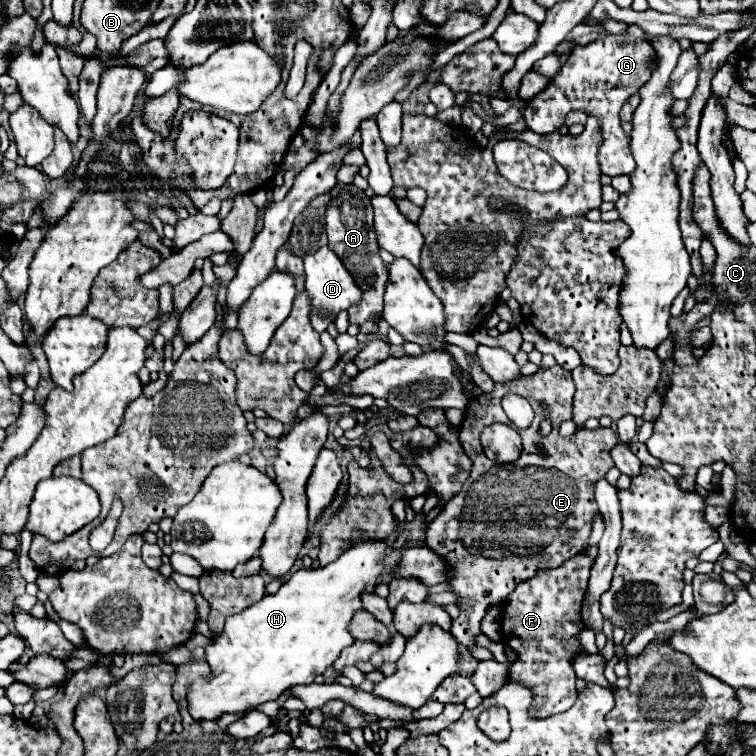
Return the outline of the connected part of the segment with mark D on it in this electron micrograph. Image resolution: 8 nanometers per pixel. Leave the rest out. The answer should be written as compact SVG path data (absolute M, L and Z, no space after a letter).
M327 246L319 248L315 254L305 256L303 262L305 262L305 290L309 294L311 304L309 320L317 332L325 332L327 326L335 322L341 310L347 310L357 300L361 300L361 290L355 286L355 280L349 276L349 272L345 272L345 266L341 266L337 254L333 254L333 250L329 250Z

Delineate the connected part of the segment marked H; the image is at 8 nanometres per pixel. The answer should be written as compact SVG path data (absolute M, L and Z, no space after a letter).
M355 538L353 546L345 550L333 564L319 570L295 572L275 594L265 594L259 602L251 604L237 616L225 622L221 638L217 636L205 648L205 662L211 668L209 678L197 678L191 682L187 692L187 704L193 720L217 720L223 714L247 714L249 710L277 700L281 694L297 684L311 684L315 676L323 674L341 654L343 648L355 640L349 636L349 620L357 610L363 608L361 592L375 590L381 574L381 554L389 546L379 540Z

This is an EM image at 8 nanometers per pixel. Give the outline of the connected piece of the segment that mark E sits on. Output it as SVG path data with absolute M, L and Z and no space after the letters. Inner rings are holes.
M557 364L551 370L539 370L535 378L531 376L531 378L517 378L507 383L496 382L491 396L489 393L482 393L467 404L465 422L461 424L459 438L465 452L473 460L473 472L469 480L463 484L461 494L455 496L443 508L443 512L427 526L425 534L427 548L431 548L435 554L441 554L441 558L449 566L447 582L451 584L451 592L459 598L457 600L459 618L453 620L451 634L459 644L461 662L457 674L441 682L441 688L437 688L435 698L453 698L453 702L465 702L465 698L475 692L475 686L471 684L471 674L477 668L479 660L471 656L469 648L475 644L473 636L481 632L479 624L487 612L487 606L493 602L503 602L505 596L509 596L509 592L513 592L513 588L521 580L529 580L529 576L533 576L537 570L561 566L571 556L585 552L589 544L591 520L593 512L597 512L593 488L595 482L603 478L603 474L595 472L601 466L605 468L605 474L609 468L613 468L609 452L615 444L619 444L619 438L610 427L601 426L595 430L582 428L577 435L569 437L559 436L559 424L571 420L573 416L573 394L575 388L571 372L567 372ZM525 384L537 384L537 386L525 386ZM508 393L525 396L535 408L535 420L531 428L517 430L521 434L523 446L517 466L493 464L483 454L479 444L483 428L497 422L509 424L509 418L501 408L502 398ZM541 404L545 404L547 408L541 408ZM545 416L553 420L553 429L548 436L541 436L539 422ZM535 442L541 442L545 446L547 458L537 456ZM519 466L531 466L531 468L519 468ZM515 516L519 518L519 522L513 522L511 528L509 526L491 528L493 524L508 521L507 518L515 520ZM569 528L577 530L575 538L569 542L571 548L567 544L561 544L559 540L559 536L563 536Z

